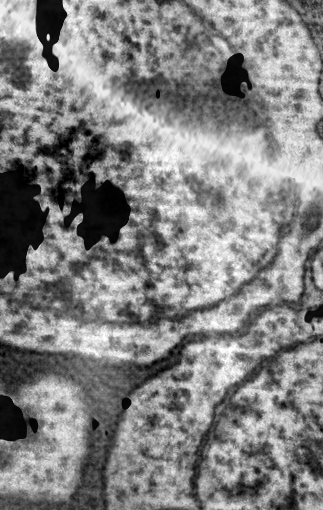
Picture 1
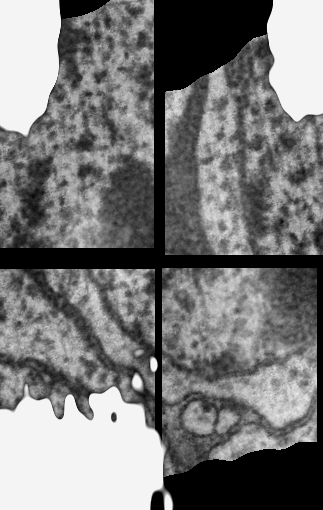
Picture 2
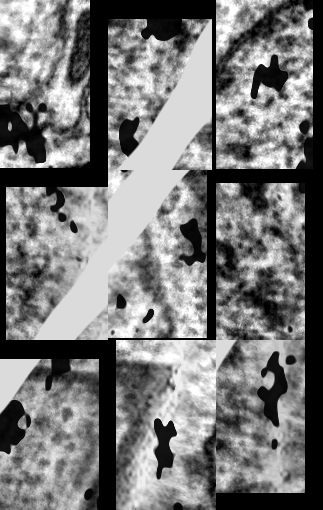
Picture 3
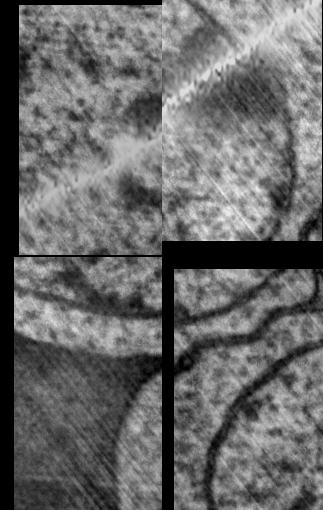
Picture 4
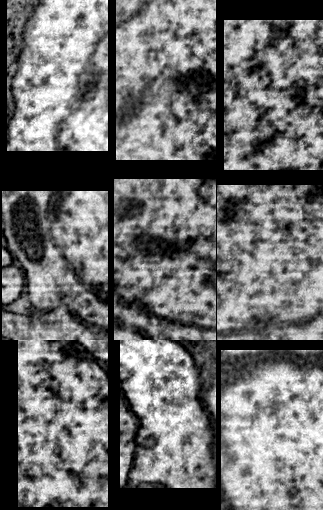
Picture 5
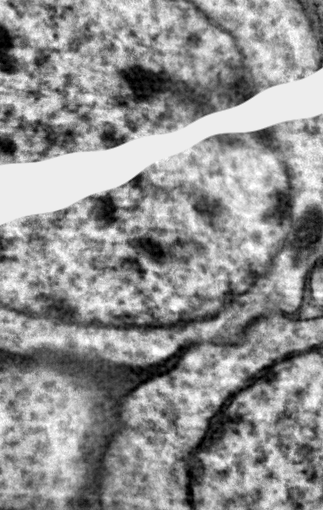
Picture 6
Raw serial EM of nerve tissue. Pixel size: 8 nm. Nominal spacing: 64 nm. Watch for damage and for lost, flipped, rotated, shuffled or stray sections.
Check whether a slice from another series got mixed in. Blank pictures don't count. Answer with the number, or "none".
none

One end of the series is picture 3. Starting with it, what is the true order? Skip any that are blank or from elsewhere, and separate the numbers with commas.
3, 5, 6, 1, 4, 2

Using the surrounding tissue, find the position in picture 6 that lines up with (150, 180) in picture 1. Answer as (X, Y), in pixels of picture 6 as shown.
(147, 188)

